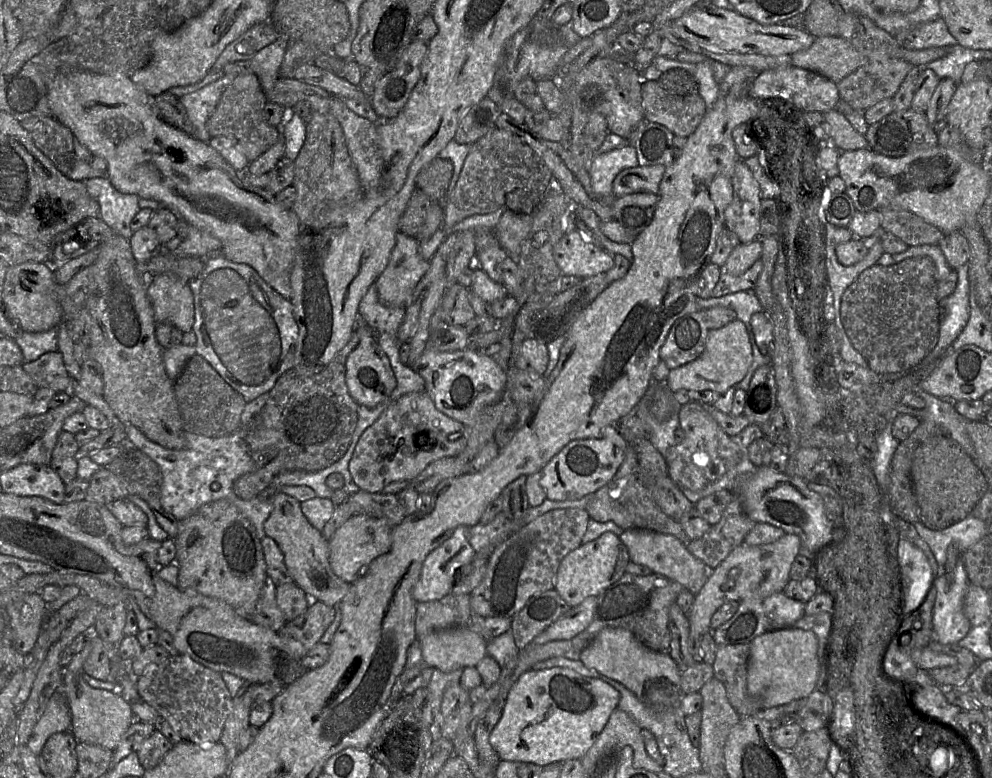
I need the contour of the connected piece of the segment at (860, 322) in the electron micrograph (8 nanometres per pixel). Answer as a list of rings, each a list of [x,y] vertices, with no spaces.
[[[919,256],[884,266],[875,264],[864,270],[846,289],[840,304],[843,329],[855,349],[864,357],[868,366],[878,375],[907,371],[908,374],[923,367],[924,360],[937,345],[940,336],[940,300],[949,297],[956,289],[957,272],[943,281],[935,279],[935,265],[931,258]]]

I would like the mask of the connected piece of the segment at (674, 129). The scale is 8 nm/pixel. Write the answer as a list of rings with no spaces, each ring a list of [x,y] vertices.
[[[647,80],[641,83],[643,121],[658,123],[669,129],[675,136],[688,138],[703,119],[707,106],[698,94],[677,95],[664,89],[657,81]]]

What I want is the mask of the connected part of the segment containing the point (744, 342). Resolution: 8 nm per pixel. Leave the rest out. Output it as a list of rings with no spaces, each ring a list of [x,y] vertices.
[[[736,318],[722,328],[711,330],[708,333],[702,354],[696,360],[670,370],[666,386],[673,392],[713,391],[721,395],[730,388],[735,388],[743,380],[752,360],[749,333],[745,324]]]

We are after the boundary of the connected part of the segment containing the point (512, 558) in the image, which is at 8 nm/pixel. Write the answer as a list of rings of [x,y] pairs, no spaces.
[[[585,509],[550,510],[499,542],[488,559],[483,579],[470,594],[472,610],[485,618],[512,619],[529,598],[553,589],[562,559],[582,544],[589,519]]]

